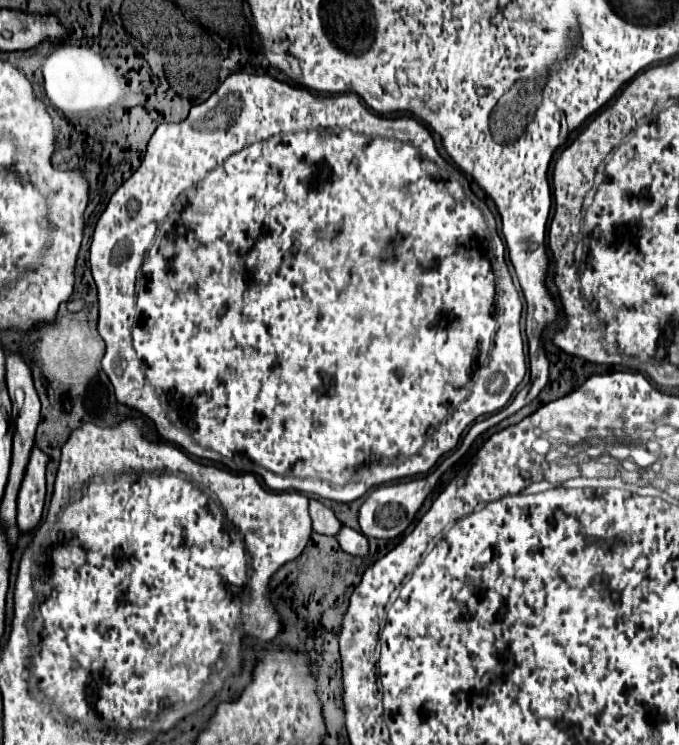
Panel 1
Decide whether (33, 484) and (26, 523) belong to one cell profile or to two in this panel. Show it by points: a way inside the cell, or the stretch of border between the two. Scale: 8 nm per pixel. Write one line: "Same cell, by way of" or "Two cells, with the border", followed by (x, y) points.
Same cell, by way of (25, 497)

